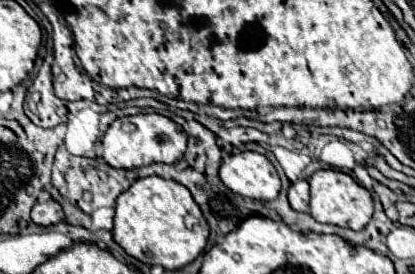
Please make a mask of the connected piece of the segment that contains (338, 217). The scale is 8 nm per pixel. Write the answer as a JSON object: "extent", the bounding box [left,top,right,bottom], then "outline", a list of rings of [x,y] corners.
{"extent":[308,168,374,230],"outline":[[[326,168],[314,172],[308,182],[310,182],[310,214],[314,220],[352,230],[362,230],[370,222],[374,212],[374,200],[370,192],[364,186],[360,186],[350,174]]]}

